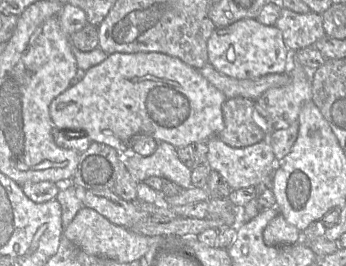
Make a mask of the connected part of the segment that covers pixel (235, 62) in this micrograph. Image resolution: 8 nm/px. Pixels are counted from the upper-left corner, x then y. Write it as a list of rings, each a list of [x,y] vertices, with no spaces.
[[[245,18],[225,27],[215,28],[207,41],[209,64],[218,72],[237,79],[257,79],[268,74],[286,73],[290,50],[276,26],[266,26],[256,18]]]

